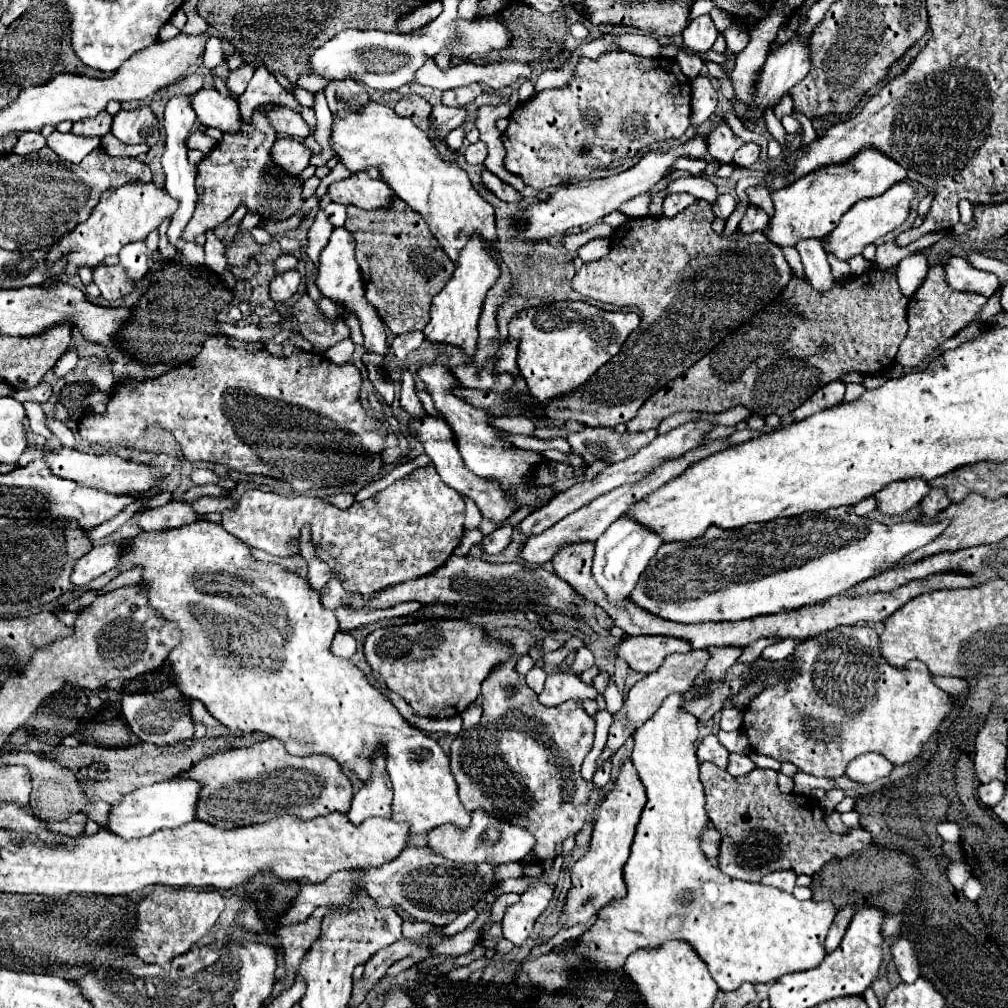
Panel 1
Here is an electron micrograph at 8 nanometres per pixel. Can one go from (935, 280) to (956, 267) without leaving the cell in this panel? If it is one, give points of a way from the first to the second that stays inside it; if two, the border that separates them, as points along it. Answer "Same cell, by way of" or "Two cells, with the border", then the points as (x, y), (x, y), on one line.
Two cells, with the border (943, 266), (945, 274), (947, 274), (947, 282), (954, 289), (979, 293), (989, 298)

